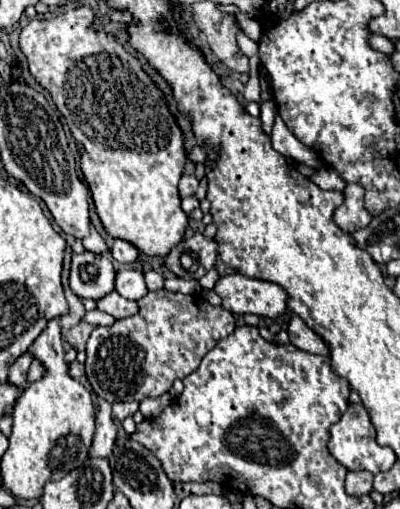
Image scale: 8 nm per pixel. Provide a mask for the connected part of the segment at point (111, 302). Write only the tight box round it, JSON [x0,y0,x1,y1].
[97,291,137,319]

